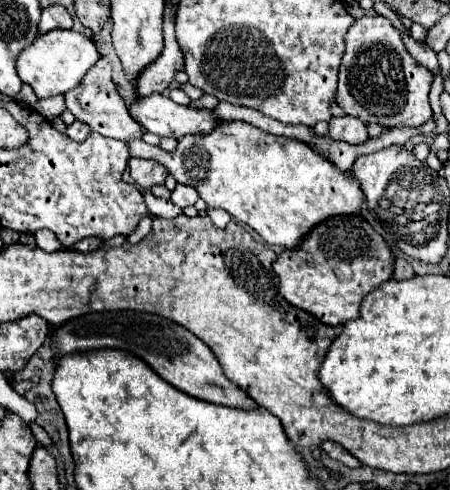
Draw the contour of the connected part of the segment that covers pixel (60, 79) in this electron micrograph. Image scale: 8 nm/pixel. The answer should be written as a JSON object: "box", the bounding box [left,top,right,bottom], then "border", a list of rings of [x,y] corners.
{"box":[17,30,99,98],"border":[[[49,30],[47,34],[37,34],[35,40],[21,50],[17,58],[17,74],[23,82],[27,82],[39,98],[49,98],[57,94],[65,94],[67,90],[75,88],[83,74],[97,62],[99,52],[91,38],[75,32],[75,30]]]}

